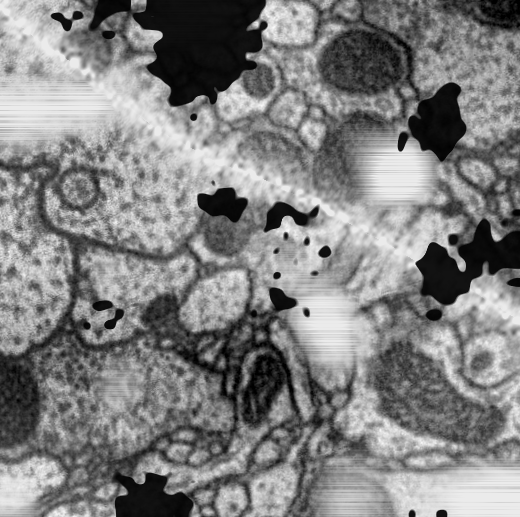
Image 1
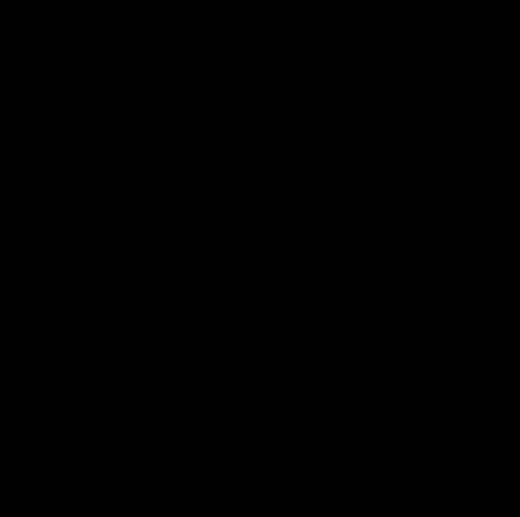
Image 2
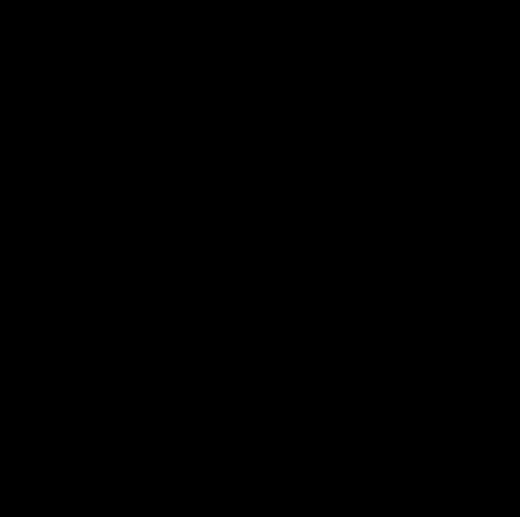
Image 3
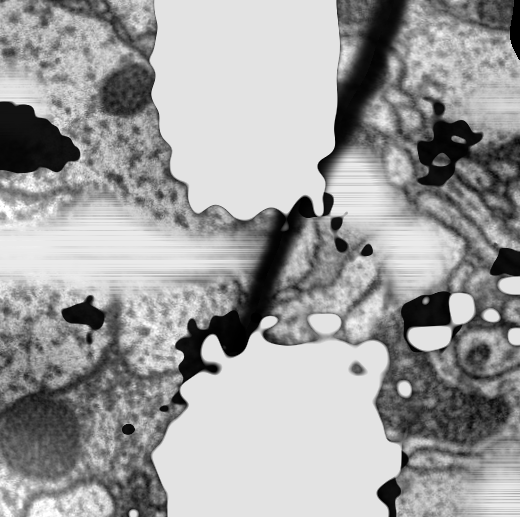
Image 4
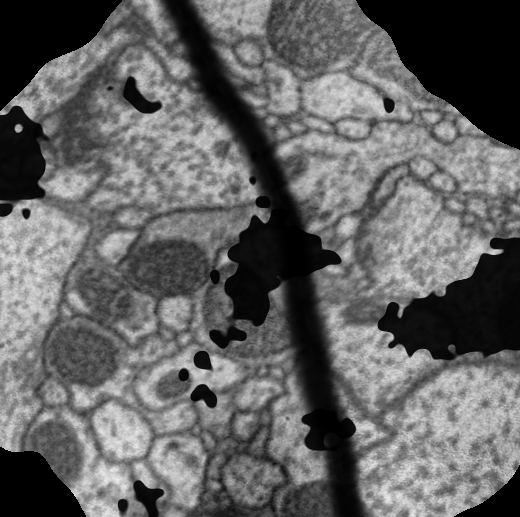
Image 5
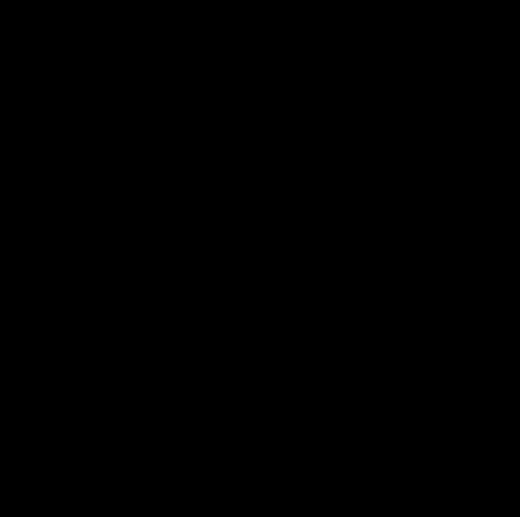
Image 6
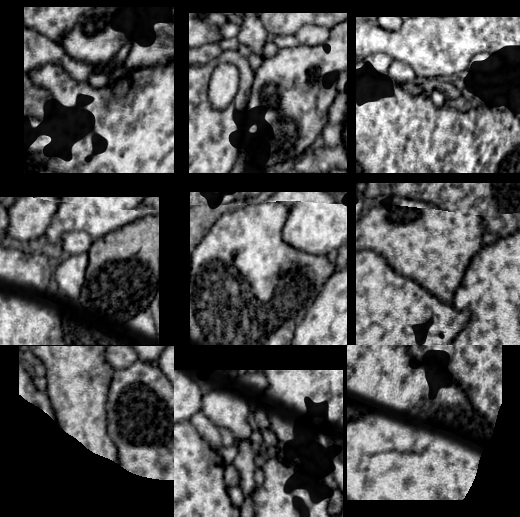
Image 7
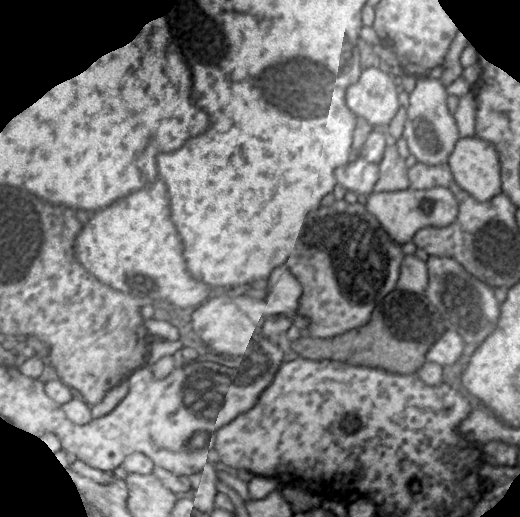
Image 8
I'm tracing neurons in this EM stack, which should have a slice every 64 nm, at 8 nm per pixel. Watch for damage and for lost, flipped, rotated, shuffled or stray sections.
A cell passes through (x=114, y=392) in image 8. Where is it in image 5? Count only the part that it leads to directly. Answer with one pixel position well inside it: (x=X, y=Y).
(x=385, y=185)

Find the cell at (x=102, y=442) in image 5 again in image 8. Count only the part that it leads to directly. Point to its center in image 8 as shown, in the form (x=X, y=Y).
(x=474, y=165)

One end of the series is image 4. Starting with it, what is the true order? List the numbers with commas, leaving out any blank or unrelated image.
4, 1, 7, 5, 8

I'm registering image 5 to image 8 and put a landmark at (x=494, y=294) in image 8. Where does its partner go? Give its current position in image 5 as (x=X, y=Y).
(x=79, y=314)

